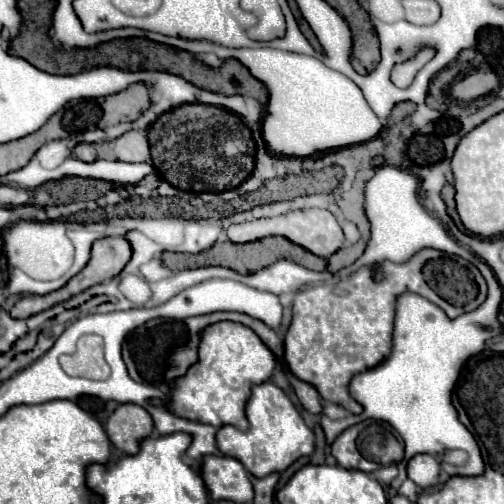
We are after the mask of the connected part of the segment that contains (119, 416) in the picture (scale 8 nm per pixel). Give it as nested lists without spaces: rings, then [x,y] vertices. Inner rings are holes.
[[[120,404],[106,422],[110,442],[124,454],[136,454],[140,440],[154,430],[152,416],[138,404]]]

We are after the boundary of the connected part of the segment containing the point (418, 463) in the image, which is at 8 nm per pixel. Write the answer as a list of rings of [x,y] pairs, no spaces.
[[[416,454],[408,462],[408,478],[414,480],[420,488],[432,488],[438,484],[440,474],[440,460],[430,454]]]

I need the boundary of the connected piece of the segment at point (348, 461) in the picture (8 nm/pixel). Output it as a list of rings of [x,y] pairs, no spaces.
[[[366,420],[344,430],[332,444],[332,456],[338,460],[344,468],[356,468],[366,473],[373,472],[380,468],[377,463],[366,460],[356,447],[356,439],[359,433],[370,425],[373,420]]]

